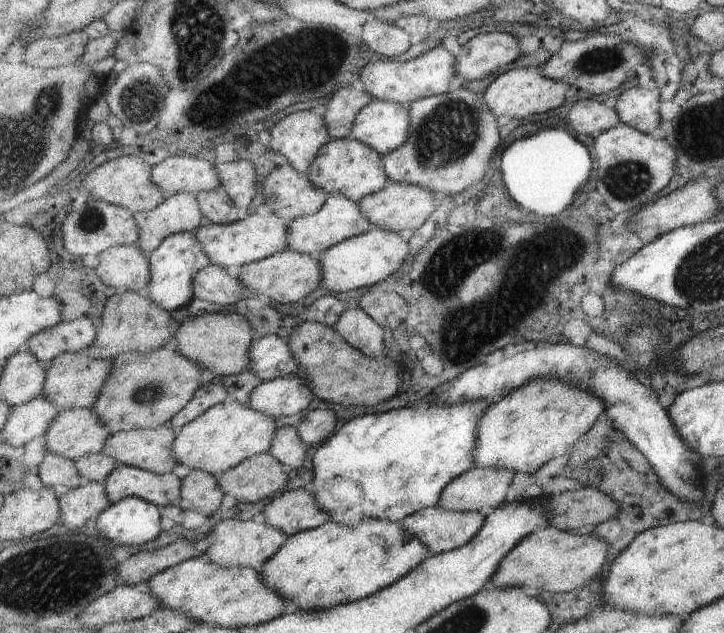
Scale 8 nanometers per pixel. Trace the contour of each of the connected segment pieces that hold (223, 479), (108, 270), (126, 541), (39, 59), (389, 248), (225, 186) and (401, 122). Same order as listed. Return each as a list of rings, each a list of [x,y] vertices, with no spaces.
[[[270,452],[260,454],[218,476],[225,494],[242,503],[256,503],[285,490],[289,482],[288,468]]]
[[[136,245],[111,247],[99,255],[100,261],[94,270],[108,287],[126,288],[146,297],[151,280],[148,257]]]
[[[129,497],[113,503],[98,517],[100,537],[123,546],[141,546],[162,533],[159,508],[144,498]]]
[[[84,30],[53,39],[39,39],[25,48],[23,62],[44,69],[72,65],[85,54],[90,41]]]
[[[372,228],[367,233],[340,242],[317,255],[317,260],[322,266],[320,286],[331,292],[343,292],[387,281],[389,276],[398,272],[401,266],[399,262],[409,254],[407,244],[406,235],[381,228]]]
[[[240,158],[233,162],[217,162],[215,166],[220,176],[221,190],[233,199],[238,208],[249,208],[261,184],[253,162]]]
[[[373,101],[356,116],[349,138],[363,142],[380,155],[399,149],[409,138],[409,106]]]

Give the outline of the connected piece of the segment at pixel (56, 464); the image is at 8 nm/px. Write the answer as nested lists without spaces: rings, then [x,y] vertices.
[[[49,452],[45,456],[45,460],[41,463],[38,476],[45,486],[60,491],[76,489],[89,482],[77,470],[73,461]]]

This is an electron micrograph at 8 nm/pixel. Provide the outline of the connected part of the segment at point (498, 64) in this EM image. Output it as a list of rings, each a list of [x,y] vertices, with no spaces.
[[[500,32],[479,34],[462,44],[460,50],[456,56],[456,76],[471,82],[483,80],[521,56],[518,39]]]

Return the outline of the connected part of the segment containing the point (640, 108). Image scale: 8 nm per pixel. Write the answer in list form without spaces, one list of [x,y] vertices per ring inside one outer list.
[[[627,88],[619,95],[613,110],[620,124],[630,126],[648,135],[657,128],[659,122],[659,95],[657,89]]]

